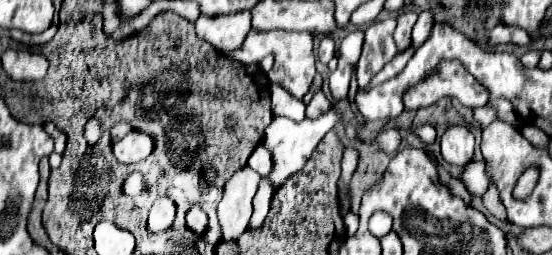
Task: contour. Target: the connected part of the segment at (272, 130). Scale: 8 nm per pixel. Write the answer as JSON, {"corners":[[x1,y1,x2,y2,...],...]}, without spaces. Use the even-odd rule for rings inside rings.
{"corners":[[327,112,327,114,319,116,317,120,303,120,303,122,295,122,295,120,289,120,289,118,279,118,279,116,273,118,273,122,265,128,263,144,271,152,271,158,273,158,273,168,271,168,267,178,269,178,269,182,273,184,275,190,279,190,287,182,287,178,297,174,307,164,315,146,333,128,335,122,337,122,335,112]]}

